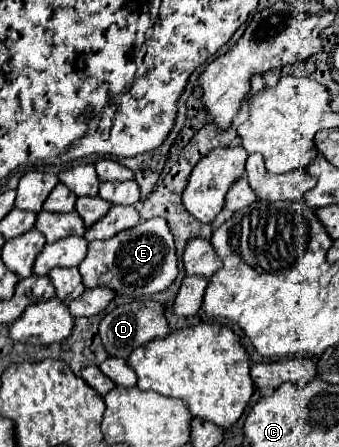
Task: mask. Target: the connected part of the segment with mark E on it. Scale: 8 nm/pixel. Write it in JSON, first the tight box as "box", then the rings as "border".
{"box":[78,219,178,295],"border":[[[148,219],[132,229],[114,235],[108,241],[90,241],[88,255],[78,265],[78,269],[88,289],[104,285],[114,289],[118,295],[154,295],[168,289],[178,275],[174,239],[164,219]]]}

